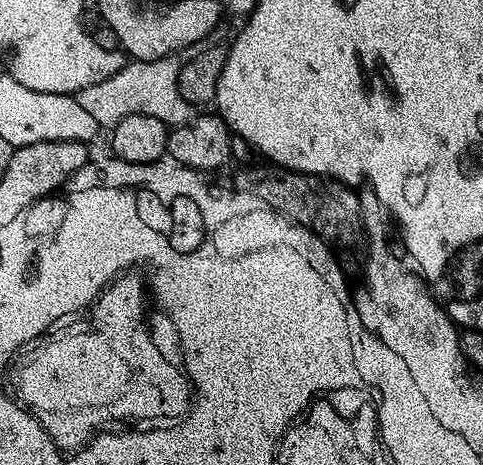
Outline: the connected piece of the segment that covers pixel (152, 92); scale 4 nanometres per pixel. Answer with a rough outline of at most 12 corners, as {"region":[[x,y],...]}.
{"region":[[214,46],[130,61],[78,91],[103,128],[131,114],[168,126],[197,110],[180,93],[180,68]]}

